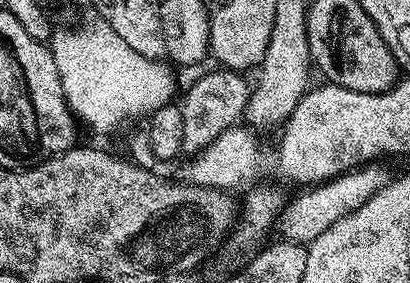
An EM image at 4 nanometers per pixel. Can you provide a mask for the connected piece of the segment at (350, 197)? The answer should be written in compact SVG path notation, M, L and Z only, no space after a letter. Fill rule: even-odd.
M368 163L360 165L358 169L351 169L348 173L343 173L339 177L332 177L329 181L321 181L317 185L304 188L295 198L288 200L284 204L282 213L279 214L277 229L280 229L282 240L298 241L300 245L310 245L321 231L327 231L337 223L337 219L345 219L361 203L369 203L381 187L385 187L393 180L393 173L386 169L383 163Z

